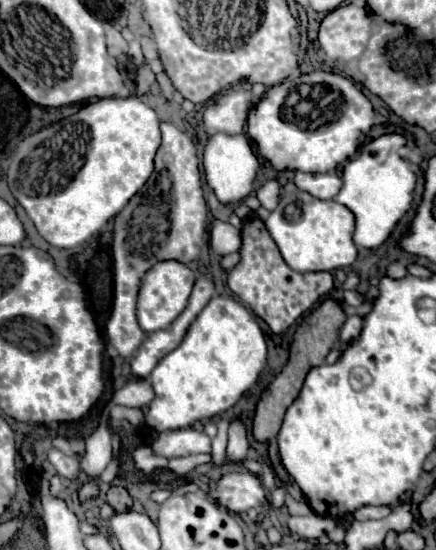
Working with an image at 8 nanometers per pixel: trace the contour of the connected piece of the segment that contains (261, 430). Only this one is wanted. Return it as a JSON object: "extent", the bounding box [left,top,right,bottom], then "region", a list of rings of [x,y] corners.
{"extent":[252,297,346,443],"region":[[[328,297],[326,301],[322,301],[318,307],[318,311],[324,311],[324,313],[318,313],[318,323],[308,327],[308,325],[302,325],[298,329],[298,333],[294,335],[292,339],[292,345],[290,345],[290,361],[286,363],[286,367],[280,371],[280,375],[276,375],[276,379],[268,385],[268,389],[262,393],[258,405],[256,405],[256,413],[254,413],[254,419],[252,419],[252,435],[256,441],[260,443],[266,443],[266,441],[272,441],[278,431],[280,431],[280,423],[282,423],[282,417],[284,417],[284,411],[292,405],[292,401],[296,399],[302,383],[304,383],[304,377],[306,373],[312,369],[312,365],[322,365],[328,351],[334,347],[334,343],[338,341],[338,331],[342,327],[342,323],[346,321],[346,313],[342,309],[342,303]]]}

